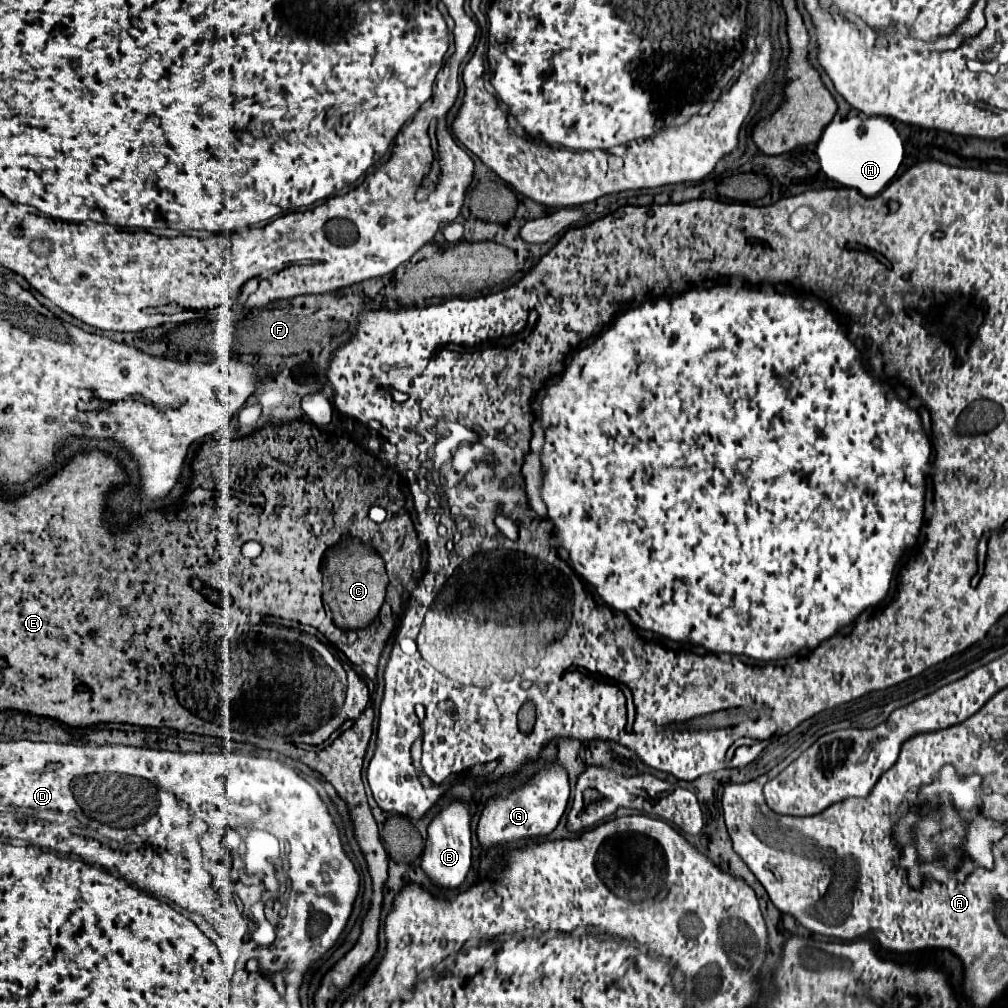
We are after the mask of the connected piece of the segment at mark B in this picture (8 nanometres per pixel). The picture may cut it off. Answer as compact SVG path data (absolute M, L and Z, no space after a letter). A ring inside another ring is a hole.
M452 803L442 809L428 827L428 839L422 853L422 871L440 889L458 889L472 863L472 841L470 841L470 811L464 803Z

